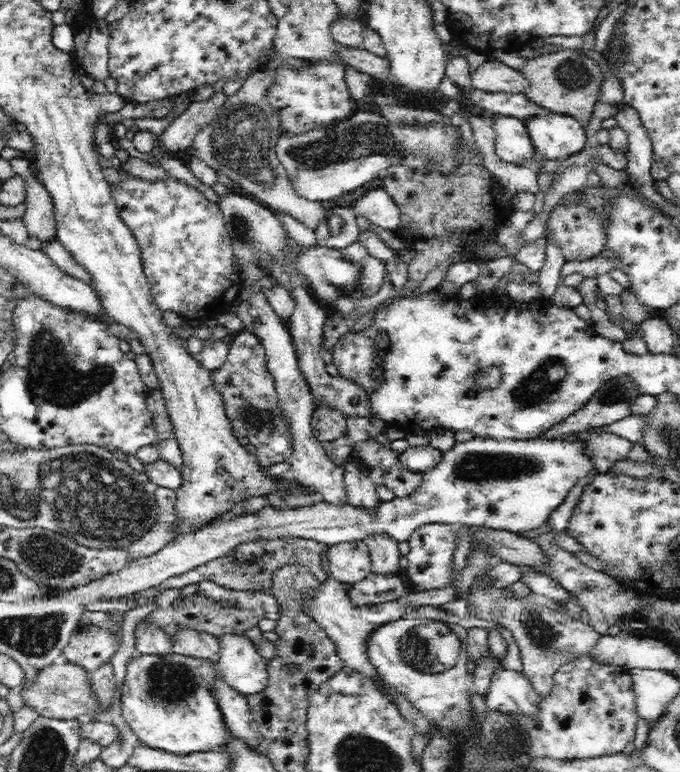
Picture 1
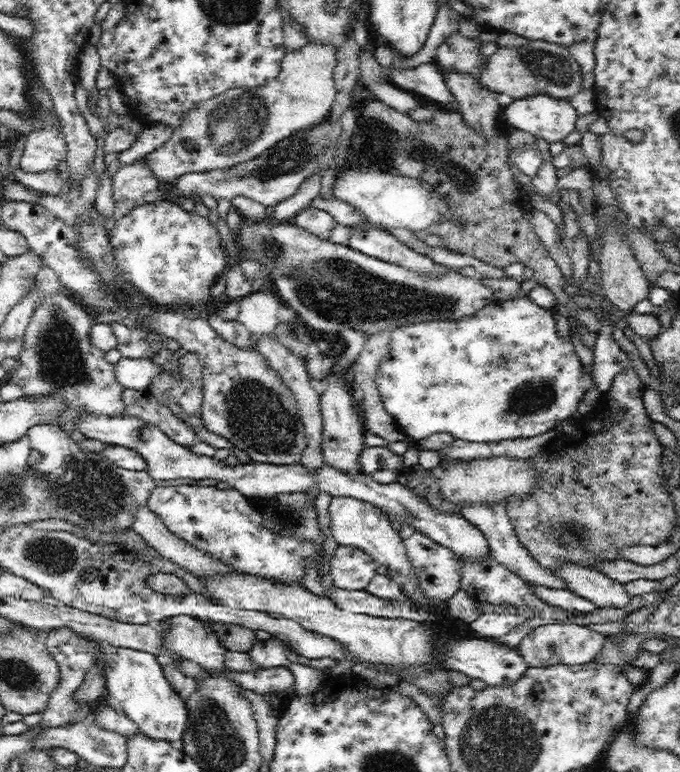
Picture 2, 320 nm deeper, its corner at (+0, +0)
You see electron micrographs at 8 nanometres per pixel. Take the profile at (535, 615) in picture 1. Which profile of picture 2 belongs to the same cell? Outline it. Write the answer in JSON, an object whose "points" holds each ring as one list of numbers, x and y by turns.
{"points":[[550,622,534,628,530,634,523,638,517,647,518,655,526,662,528,667,548,667,556,664,568,664,576,666,578,664,588,664,597,660,608,640,594,628,571,622]]}

